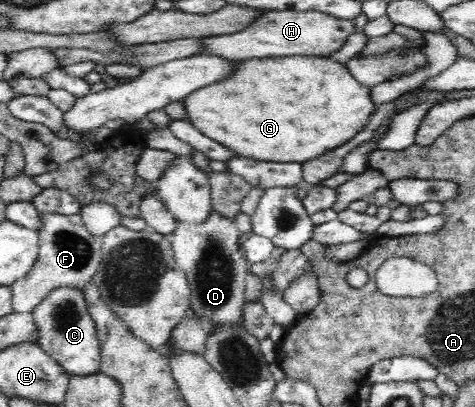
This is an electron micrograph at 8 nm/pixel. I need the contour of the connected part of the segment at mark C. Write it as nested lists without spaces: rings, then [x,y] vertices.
[[[70,285],[57,287],[31,312],[37,324],[39,344],[69,376],[89,376],[101,372],[101,342],[83,291]]]

